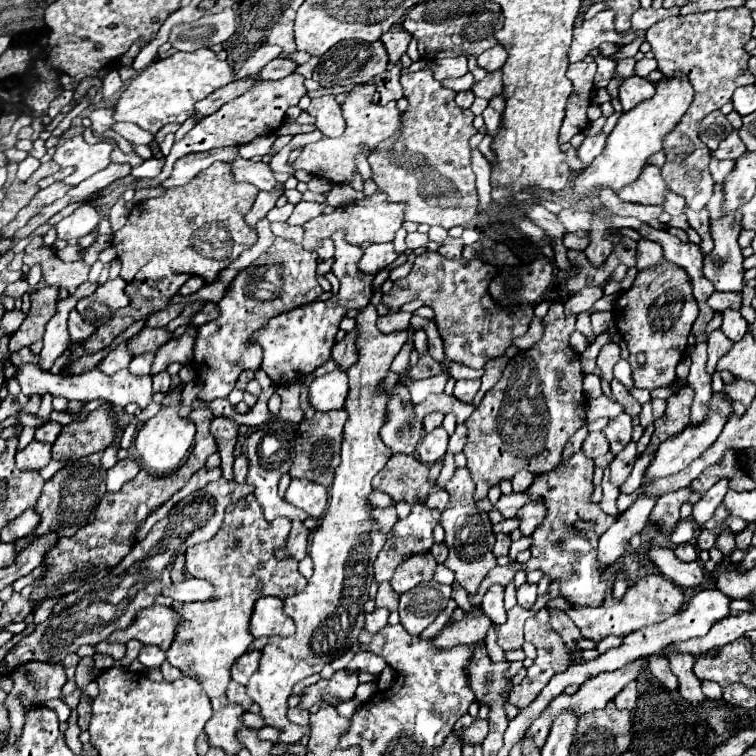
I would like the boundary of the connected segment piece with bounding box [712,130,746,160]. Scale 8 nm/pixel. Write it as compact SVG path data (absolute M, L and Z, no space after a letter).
M734 130L726 140L722 140L722 144L718 146L718 150L712 152L712 156L714 156L716 160L726 160L726 158L736 160L736 158L740 158L744 152L746 152L746 146L744 146L744 142L740 140L738 130Z

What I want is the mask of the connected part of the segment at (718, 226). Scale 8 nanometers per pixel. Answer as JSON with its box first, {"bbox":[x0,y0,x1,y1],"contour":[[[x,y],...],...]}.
{"bbox":[704,184,744,292],"contour":[[[722,184],[714,186],[714,194],[708,202],[708,210],[712,214],[712,240],[714,248],[710,254],[704,256],[704,276],[714,284],[716,290],[730,290],[730,292],[742,292],[744,288],[744,266],[742,266],[742,250],[738,246],[738,234],[740,228],[736,228],[736,212],[732,216],[720,216],[720,204],[722,204]]]}

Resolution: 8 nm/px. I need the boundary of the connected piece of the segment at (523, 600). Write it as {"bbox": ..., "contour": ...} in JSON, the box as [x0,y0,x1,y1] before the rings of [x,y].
{"bbox":[518,584,536,608],"contour":[[[522,584],[520,588],[518,588],[518,604],[522,606],[522,608],[532,608],[534,606],[534,602],[536,602],[536,584]]]}

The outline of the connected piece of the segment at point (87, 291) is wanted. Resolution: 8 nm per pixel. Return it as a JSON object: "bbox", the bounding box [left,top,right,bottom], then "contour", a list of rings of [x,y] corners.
{"bbox":[40,282,98,370],"contour":[[[84,282],[82,286],[78,286],[78,290],[68,296],[66,300],[58,302],[58,310],[52,316],[52,320],[46,324],[46,334],[44,334],[44,348],[40,352],[40,368],[42,370],[50,370],[54,360],[66,350],[66,346],[70,344],[70,334],[66,330],[66,320],[70,310],[76,306],[78,300],[92,296],[92,292],[98,288],[96,282]]]}

